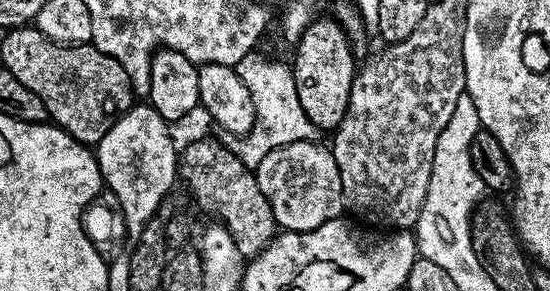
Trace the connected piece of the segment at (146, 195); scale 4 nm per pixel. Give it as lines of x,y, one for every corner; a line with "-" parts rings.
135,103
96,146
98,170
102,173
105,188
114,192
116,199
120,199
127,234
139,234
152,219
166,194
175,188
180,153
177,148
174,150
170,129
171,126
153,105

